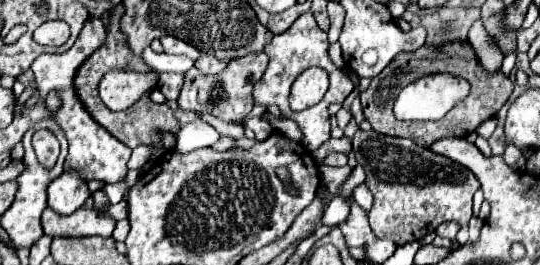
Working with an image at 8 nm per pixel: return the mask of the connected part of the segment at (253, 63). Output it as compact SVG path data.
M251 53L247 57L239 57L227 65L225 71L217 75L203 75L199 69L191 69L185 75L185 85L179 95L179 107L183 111L193 113L211 113L221 117L227 123L241 123L253 109L253 85L263 77L267 69L269 57L265 53Z

